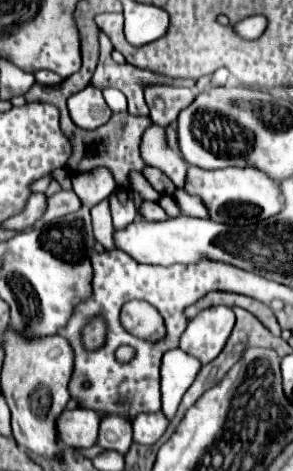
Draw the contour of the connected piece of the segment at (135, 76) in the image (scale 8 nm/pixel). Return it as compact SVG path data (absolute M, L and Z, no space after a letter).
M103 32L99 34L99 64L97 70L93 74L91 86L105 90L105 88L117 88L127 96L129 102L129 114L133 116L148 116L149 108L144 100L143 86L145 84L175 84L175 86L183 86L183 84L195 84L195 80L191 78L165 78L163 74L151 72L151 70L143 70L131 64L117 64L111 57L113 46Z

